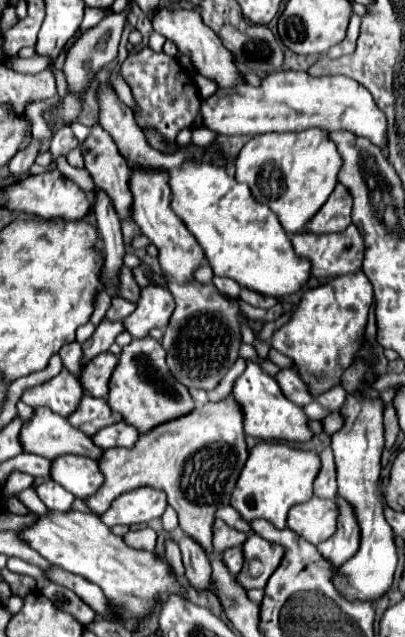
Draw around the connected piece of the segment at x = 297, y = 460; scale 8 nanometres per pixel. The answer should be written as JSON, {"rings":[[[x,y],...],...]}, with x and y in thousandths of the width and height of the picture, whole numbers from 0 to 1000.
{"rings":[[[637,694],[617,706],[617,716],[598,735],[593,754],[573,772],[568,794],[583,797],[607,819],[647,813],[696,832],[706,829],[711,801],[770,782],[770,757],[785,738],[790,719],[765,706],[716,703],[691,694]]]}

